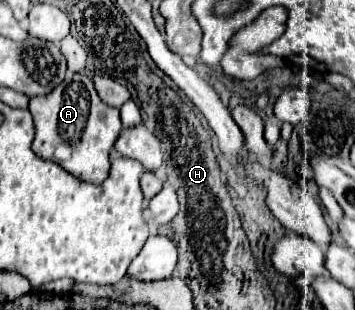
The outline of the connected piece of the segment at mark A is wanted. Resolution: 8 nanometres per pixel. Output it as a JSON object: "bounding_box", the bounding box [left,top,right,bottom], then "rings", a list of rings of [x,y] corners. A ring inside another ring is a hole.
{"bounding_box":[30,74,122,184],"rings":[[[68,74],[66,82],[56,86],[48,96],[30,98],[30,114],[36,126],[32,150],[40,158],[56,162],[66,172],[72,172],[76,178],[90,184],[100,184],[108,178],[110,152],[122,130],[120,114],[116,108],[110,108],[100,100],[86,74]],[[60,146],[66,146],[70,156],[56,156]]]}

